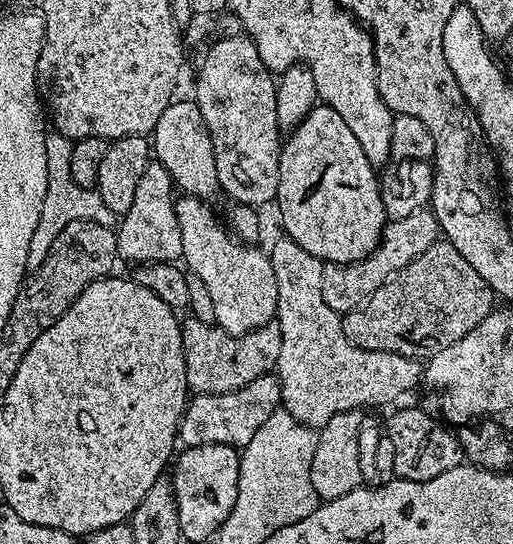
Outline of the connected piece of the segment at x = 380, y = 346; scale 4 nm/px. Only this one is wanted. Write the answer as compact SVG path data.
M439 240L428 248L428 252L420 252L408 268L404 268L392 280L388 280L368 300L364 300L354 310L349 310L342 319L342 331L346 341L361 350L376 352L392 352L405 358L428 360L440 348L448 348L448 344L456 344L460 336L472 332L476 324L483 322L495 309L496 295L480 280L476 268L456 252L452 243Z

